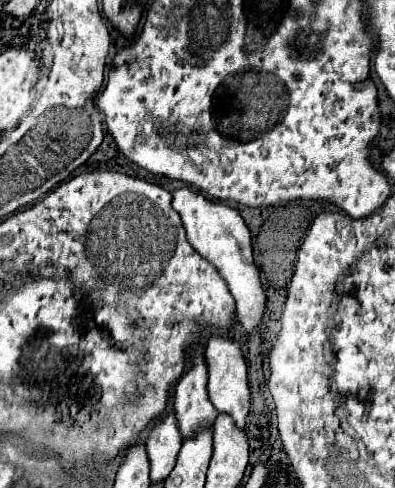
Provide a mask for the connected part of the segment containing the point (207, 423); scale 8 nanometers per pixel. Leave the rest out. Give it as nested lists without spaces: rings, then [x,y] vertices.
[[[197,352],[193,368],[187,370],[177,382],[173,406],[183,440],[195,436],[203,428],[213,426],[217,410],[207,396],[207,366],[201,352]]]

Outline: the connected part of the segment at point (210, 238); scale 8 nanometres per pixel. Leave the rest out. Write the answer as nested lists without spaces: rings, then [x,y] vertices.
[[[181,188],[173,192],[173,208],[179,212],[183,220],[183,226],[187,230],[187,240],[191,242],[191,246],[195,246],[195,250],[205,260],[209,260],[227,282],[231,296],[237,302],[237,318],[243,324],[245,332],[253,334],[267,310],[267,296],[261,286],[259,268],[253,262],[251,232],[245,226],[241,214],[223,202],[207,200],[203,194],[197,194],[191,188]]]

